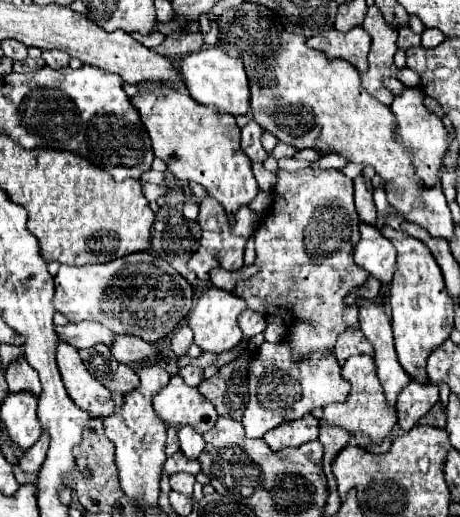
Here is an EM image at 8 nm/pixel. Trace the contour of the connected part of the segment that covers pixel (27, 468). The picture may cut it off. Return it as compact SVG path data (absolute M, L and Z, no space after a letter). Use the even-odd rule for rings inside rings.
M40 435L40 439L36 441L36 445L26 451L20 459L20 469L24 473L38 473L42 463L44 463L44 457L46 457L46 447L48 447L50 439L46 439L46 435Z

